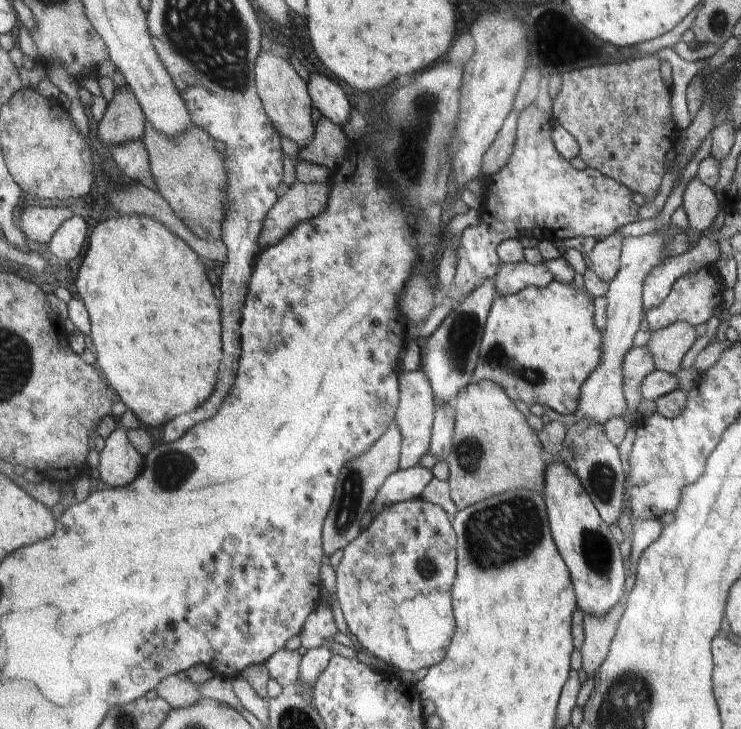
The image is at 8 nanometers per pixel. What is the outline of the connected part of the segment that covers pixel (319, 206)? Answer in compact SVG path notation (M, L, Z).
M297 183L279 197L263 221L259 244L262 249L281 242L299 223L318 217L329 203L330 188L320 183Z

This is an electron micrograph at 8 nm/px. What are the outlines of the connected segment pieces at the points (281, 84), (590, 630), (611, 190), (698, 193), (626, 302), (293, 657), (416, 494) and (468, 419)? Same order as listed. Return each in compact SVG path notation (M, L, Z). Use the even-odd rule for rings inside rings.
M261 51L255 63L256 87L262 97L267 114L283 137L296 142L300 148L305 148L314 139L316 125L311 120L311 108L314 101L308 91L308 82L303 80L295 68L285 57L277 56L272 52Z
M628 575L623 598L613 611L603 616L584 613L584 633L586 639L581 650L583 670L588 677L597 674L608 659L613 639L628 605L628 598L636 581L636 575Z
M535 103L520 112L513 154L499 172L491 175L485 192L493 203L479 210L482 222L467 227L460 238L454 284L464 295L469 296L500 272L497 248L504 239L526 236L553 241L567 234L593 236L600 241L640 220L640 206L635 204L633 192L626 184L593 167L579 170L561 156L552 136L556 124L552 112L544 112Z
M697 176L689 179L681 200L681 208L684 208L688 218L688 226L701 232L712 228L711 222L713 222L719 207L720 204L712 189L701 183Z
M670 227L660 229L654 233L646 233L638 237L625 236L622 246L622 263L619 274L610 282L606 294L607 324L604 334L604 350L599 366L592 372L589 379L582 386L582 399L575 415L575 422L582 418L593 419L605 426L608 420L621 417L628 409L628 400L624 393L623 361L626 354L633 348L635 334L639 332L639 322L643 318L642 286L648 272L660 265L664 258L664 241L674 232Z
M283 649L276 652L267 662L270 675L281 686L292 690L300 677L300 666L304 656L296 650Z
M417 465L394 472L378 492L372 503L373 520L387 507L419 498L435 478L431 469Z
M473 381L459 394L454 405L456 408L456 435L453 450L446 458L449 466L451 496L458 510L484 501L489 496L515 489L531 489L544 494L546 486L546 470L548 465L543 460L543 447L538 433L531 428L527 417L519 412L513 399L505 389L493 381Z

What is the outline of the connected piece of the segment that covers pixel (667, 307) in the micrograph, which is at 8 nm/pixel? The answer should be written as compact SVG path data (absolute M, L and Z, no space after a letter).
M711 264L683 274L676 281L673 281L670 292L663 296L664 299L658 307L645 311L645 322L647 322L650 331L669 327L678 322L684 322L694 327L696 324L709 319L709 311L715 304L716 299L719 299L723 290L724 286L720 275Z

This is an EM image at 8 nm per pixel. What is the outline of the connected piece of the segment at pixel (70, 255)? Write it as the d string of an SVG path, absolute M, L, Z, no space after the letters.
M75 215L62 224L51 239L48 244L50 254L66 261L75 260L83 252L87 236L90 236L87 222L81 216Z

